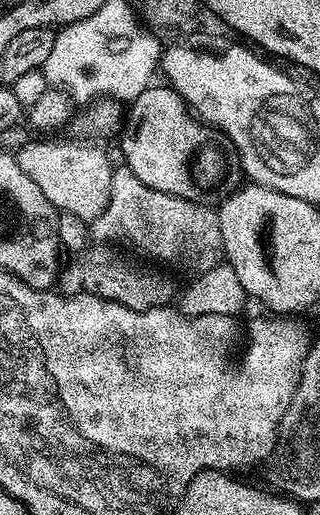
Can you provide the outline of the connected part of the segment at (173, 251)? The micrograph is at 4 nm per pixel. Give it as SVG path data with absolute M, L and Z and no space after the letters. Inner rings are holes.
M116 166L112 170L112 181L110 182L110 202L106 206L106 210L102 210L102 214L98 214L98 218L91 221L90 228L92 228L93 241L99 242L104 246L119 246L121 249L129 250L133 248L136 252L141 252L144 256L149 256L152 260L157 260L160 264L169 264L172 268L177 268L180 272L192 272L188 274L199 274L202 272L209 272L214 270L216 264L221 263L224 255L224 243L222 242L222 230L220 229L220 223L216 217L217 209L215 207L207 208L207 203L199 200L187 200L181 196L175 196L174 194L166 194L162 190L154 190L154 186L146 186L146 182L142 182L142 178L138 178L138 174L134 174L126 166Z

